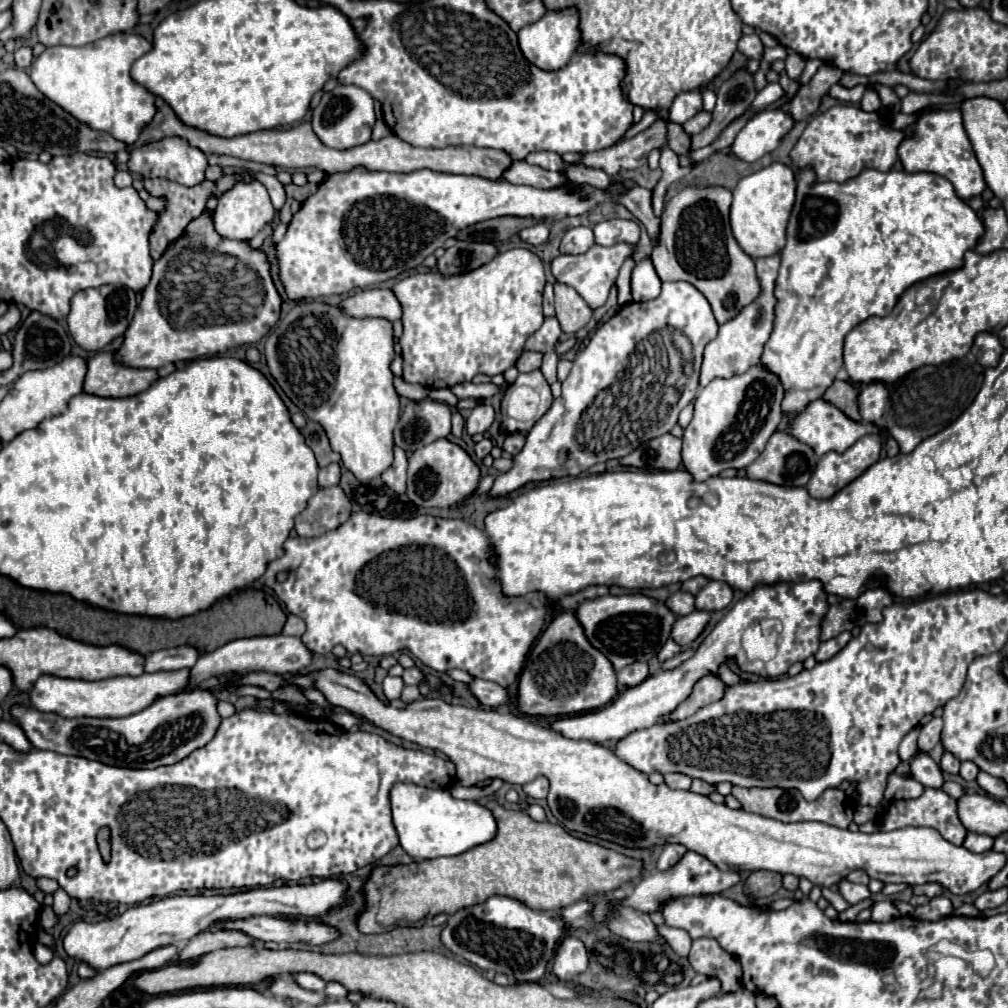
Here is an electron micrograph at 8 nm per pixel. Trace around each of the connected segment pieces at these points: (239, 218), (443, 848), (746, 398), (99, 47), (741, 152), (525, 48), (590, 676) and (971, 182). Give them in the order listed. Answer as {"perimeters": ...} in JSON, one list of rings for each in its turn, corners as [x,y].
{"perimeters":[[[[252,182],[252,184],[236,184],[232,190],[228,190],[228,194],[222,194],[214,212],[214,228],[222,238],[230,238],[230,240],[240,240],[240,242],[248,242],[252,240],[260,230],[264,230],[264,226],[268,222],[272,222],[276,216],[276,210],[270,202],[268,190],[260,184],[260,182]]],[[[398,782],[390,790],[390,806],[400,846],[414,860],[456,856],[472,846],[488,842],[496,834],[496,822],[490,810],[476,802],[454,798],[448,788],[424,788],[418,784]]],[[[752,366],[748,372],[726,380],[716,378],[702,388],[694,402],[694,418],[682,436],[682,462],[694,482],[704,482],[728,468],[750,466],[782,422],[782,396],[780,380],[762,366]]],[[[134,32],[110,34],[78,48],[52,46],[34,58],[30,78],[46,98],[52,98],[52,102],[68,110],[74,118],[132,144],[138,138],[140,128],[152,120],[156,110],[154,94],[130,78],[130,66],[150,48],[152,44]]],[[[764,110],[750,118],[746,126],[736,134],[730,152],[742,162],[756,162],[764,154],[772,152],[792,126],[794,120],[782,110]]],[[[572,8],[560,12],[546,12],[538,22],[524,26],[518,32],[518,42],[524,58],[538,66],[540,70],[560,70],[566,66],[576,50],[580,48],[580,32],[578,32],[578,14]]],[[[574,612],[556,616],[532,646],[520,674],[516,706],[530,716],[570,716],[606,706],[616,696],[616,672],[604,654],[590,646]]],[[[924,110],[918,120],[904,128],[904,140],[898,146],[898,158],[906,172],[934,172],[948,178],[962,200],[978,196],[986,184],[972,144],[962,126],[960,110]]]]}

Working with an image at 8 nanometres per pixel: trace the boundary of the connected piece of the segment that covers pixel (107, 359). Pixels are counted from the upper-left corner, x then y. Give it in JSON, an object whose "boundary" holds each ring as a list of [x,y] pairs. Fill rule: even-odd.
{"boundary":[[[100,352],[88,360],[84,392],[102,398],[126,398],[144,392],[156,378],[156,370],[126,368],[114,362],[112,352]]]}

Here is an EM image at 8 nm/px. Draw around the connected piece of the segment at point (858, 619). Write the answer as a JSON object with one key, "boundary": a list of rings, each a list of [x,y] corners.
{"boundary":[[[884,588],[866,590],[856,600],[842,600],[828,608],[826,616],[820,622],[820,640],[832,640],[846,630],[854,630],[856,626],[864,626],[868,622],[880,622],[884,606],[892,604],[892,594]]]}

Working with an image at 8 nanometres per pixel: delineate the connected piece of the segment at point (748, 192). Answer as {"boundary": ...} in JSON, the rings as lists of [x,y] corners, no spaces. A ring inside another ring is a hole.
{"boundary":[[[770,164],[738,182],[730,206],[730,226],[738,246],[754,260],[776,256],[784,248],[786,224],[796,196],[796,178],[788,166]]]}

